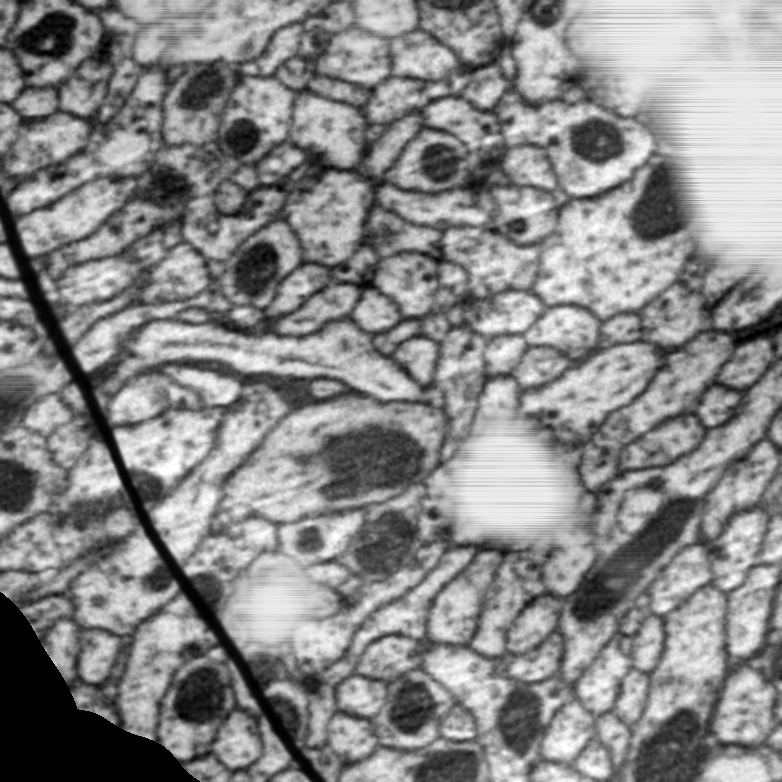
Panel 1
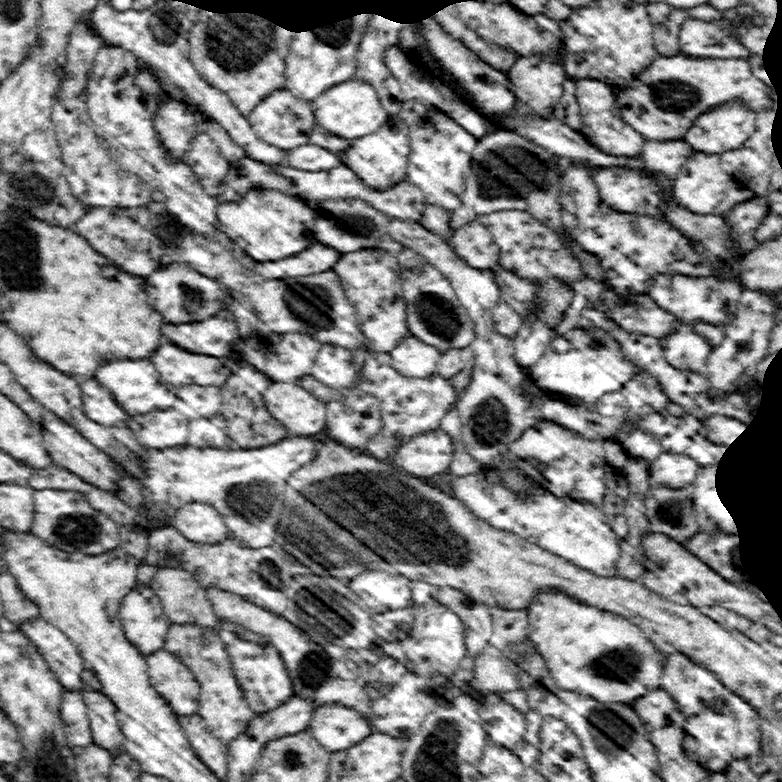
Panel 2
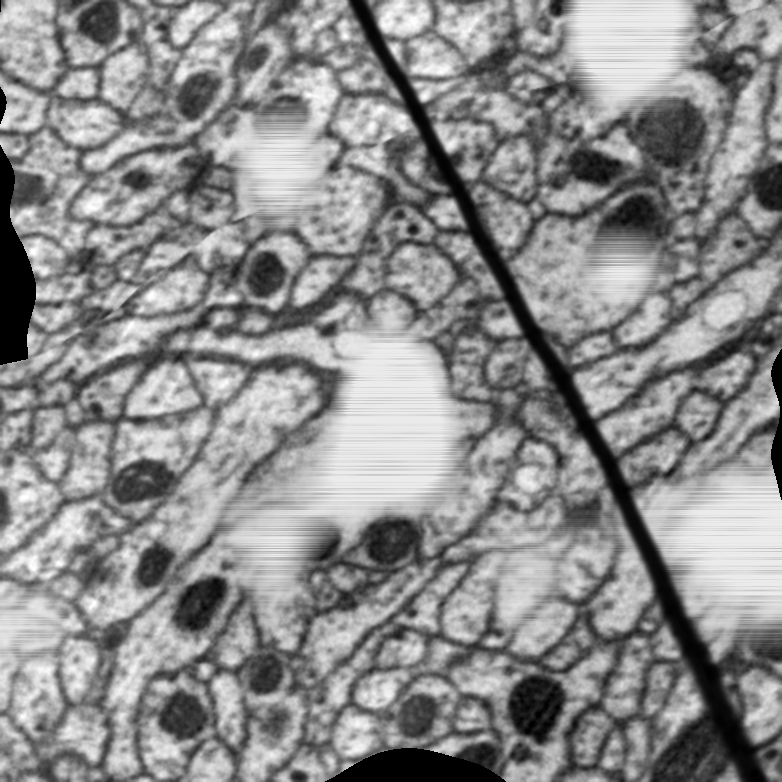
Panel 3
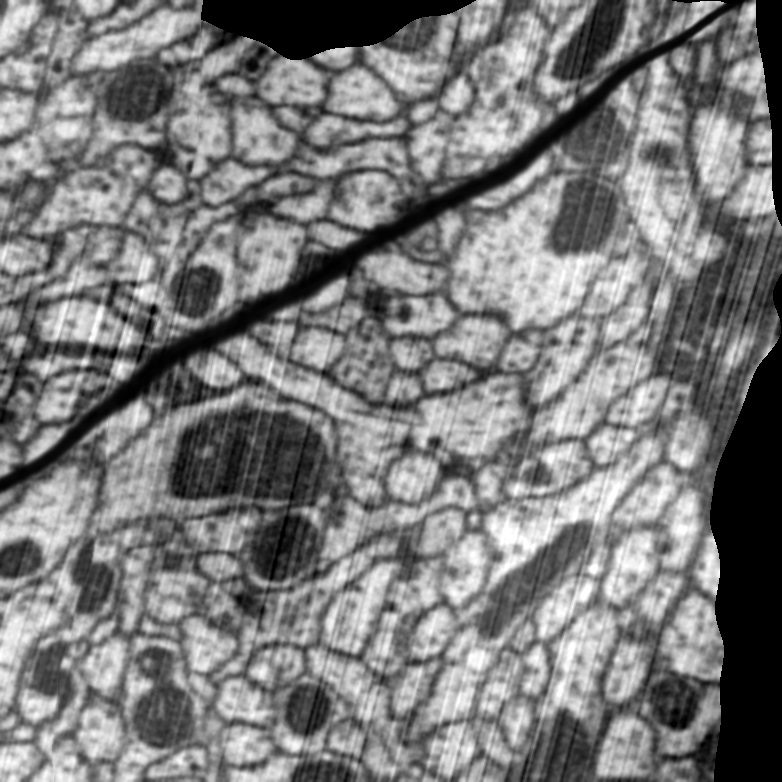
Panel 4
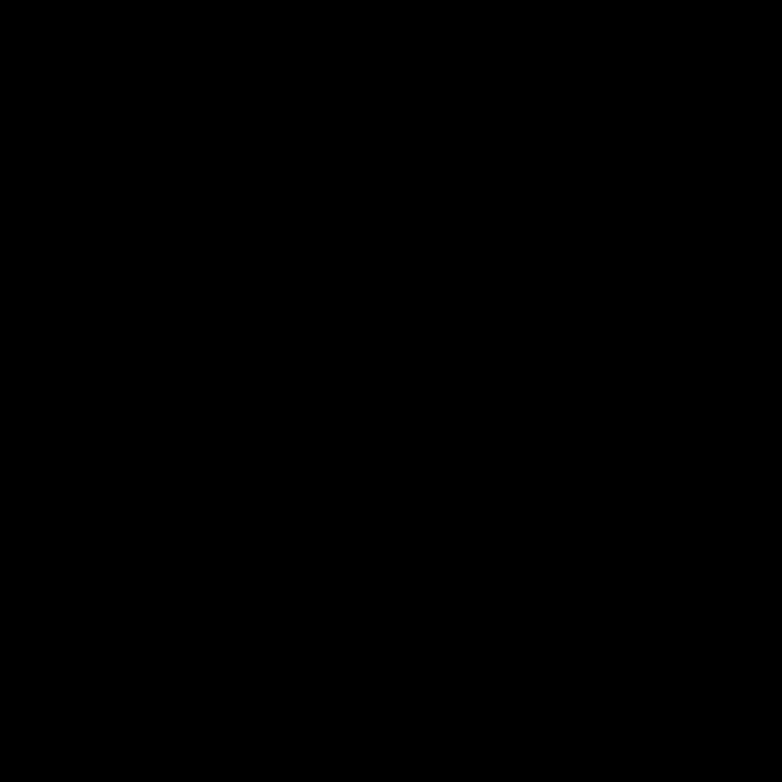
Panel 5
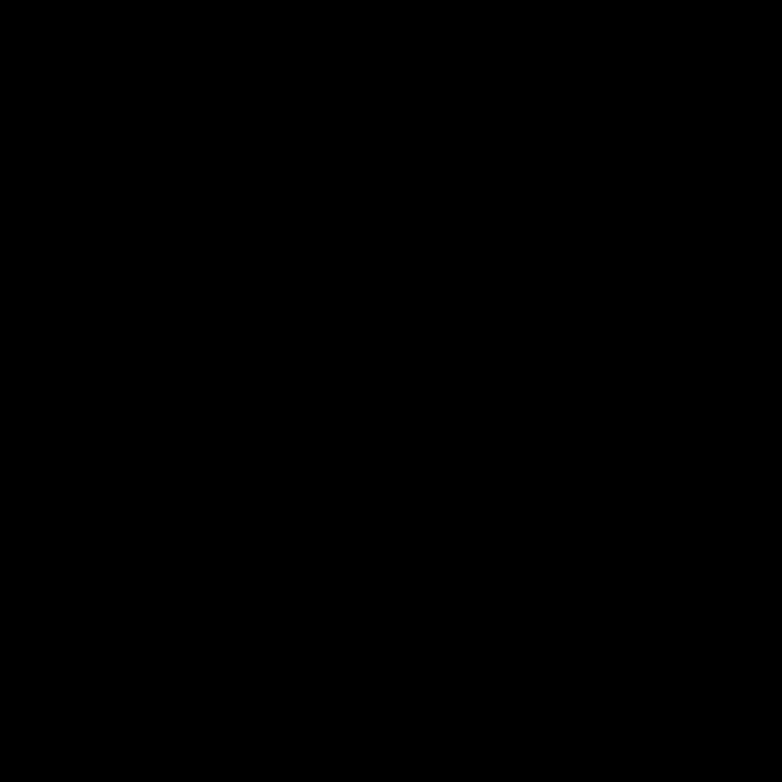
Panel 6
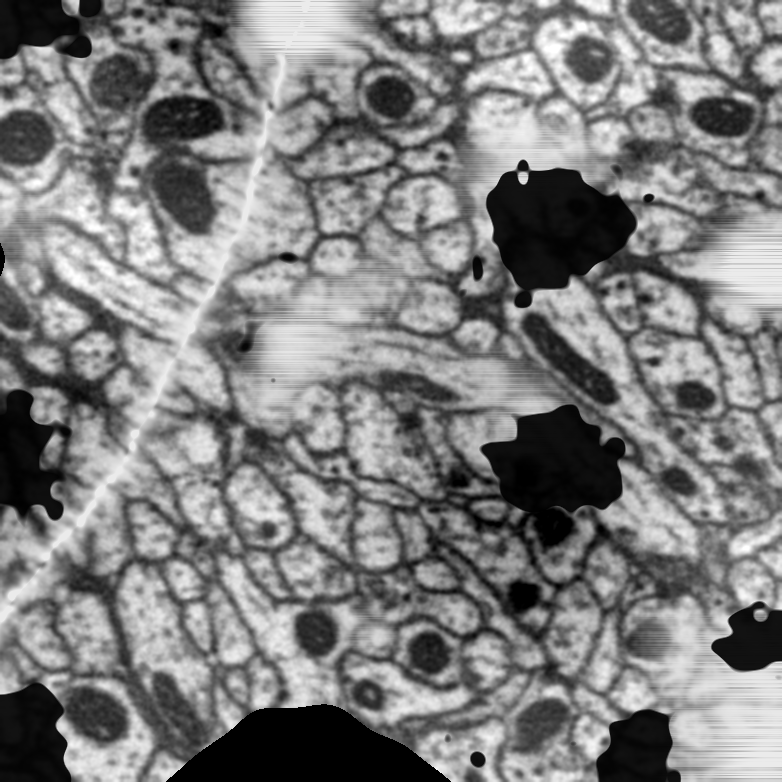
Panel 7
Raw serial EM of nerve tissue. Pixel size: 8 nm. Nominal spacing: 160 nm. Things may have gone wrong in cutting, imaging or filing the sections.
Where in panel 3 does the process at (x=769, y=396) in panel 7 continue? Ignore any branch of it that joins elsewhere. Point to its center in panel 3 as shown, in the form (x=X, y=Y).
(x=53, y=461)

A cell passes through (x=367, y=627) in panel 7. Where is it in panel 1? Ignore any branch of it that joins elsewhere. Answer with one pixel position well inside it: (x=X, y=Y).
(x=458, y=725)

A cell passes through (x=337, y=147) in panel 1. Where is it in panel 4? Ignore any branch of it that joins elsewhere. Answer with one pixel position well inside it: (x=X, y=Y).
(x=257, y=137)

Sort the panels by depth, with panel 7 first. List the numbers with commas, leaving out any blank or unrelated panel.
7, 3, 1, 4, 2

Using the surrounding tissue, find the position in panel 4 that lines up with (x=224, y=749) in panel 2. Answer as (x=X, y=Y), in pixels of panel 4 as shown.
(x=380, y=694)

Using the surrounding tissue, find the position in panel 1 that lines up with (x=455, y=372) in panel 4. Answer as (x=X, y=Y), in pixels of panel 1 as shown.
(x=549, y=352)

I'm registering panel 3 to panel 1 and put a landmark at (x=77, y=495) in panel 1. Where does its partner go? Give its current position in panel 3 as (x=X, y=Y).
(x=54, y=506)

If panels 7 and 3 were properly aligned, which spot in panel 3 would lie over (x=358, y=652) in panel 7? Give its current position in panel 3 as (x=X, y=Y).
(x=493, y=722)

